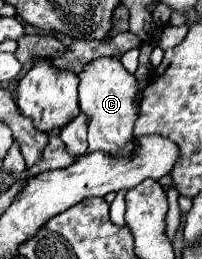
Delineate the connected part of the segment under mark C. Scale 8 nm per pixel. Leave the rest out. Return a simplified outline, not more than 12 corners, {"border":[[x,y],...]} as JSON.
{"border":[[118,58],[78,74],[88,152],[132,156],[138,82]]}

